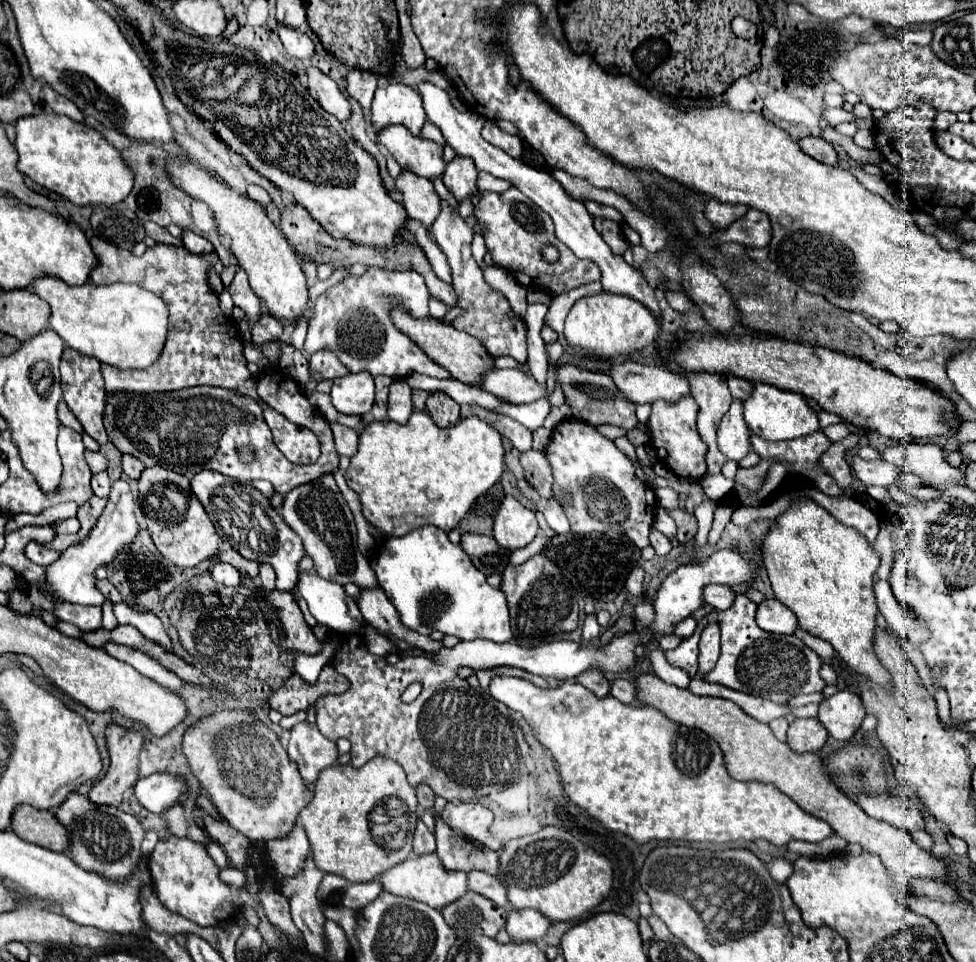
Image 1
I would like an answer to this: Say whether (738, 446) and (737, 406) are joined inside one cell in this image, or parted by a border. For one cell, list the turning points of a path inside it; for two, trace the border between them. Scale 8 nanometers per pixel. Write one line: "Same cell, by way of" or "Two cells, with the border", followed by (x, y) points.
Same cell, by way of (739, 446)

